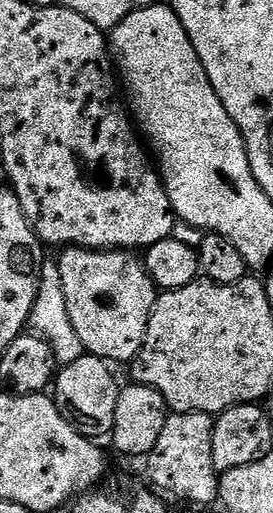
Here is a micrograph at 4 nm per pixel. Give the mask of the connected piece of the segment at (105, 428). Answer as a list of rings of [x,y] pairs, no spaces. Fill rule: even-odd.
[[[83,353],[82,357],[65,363],[57,371],[52,383],[52,397],[60,416],[91,440],[105,439],[112,432],[116,420],[116,400],[120,382],[114,379],[111,363],[94,354]]]

